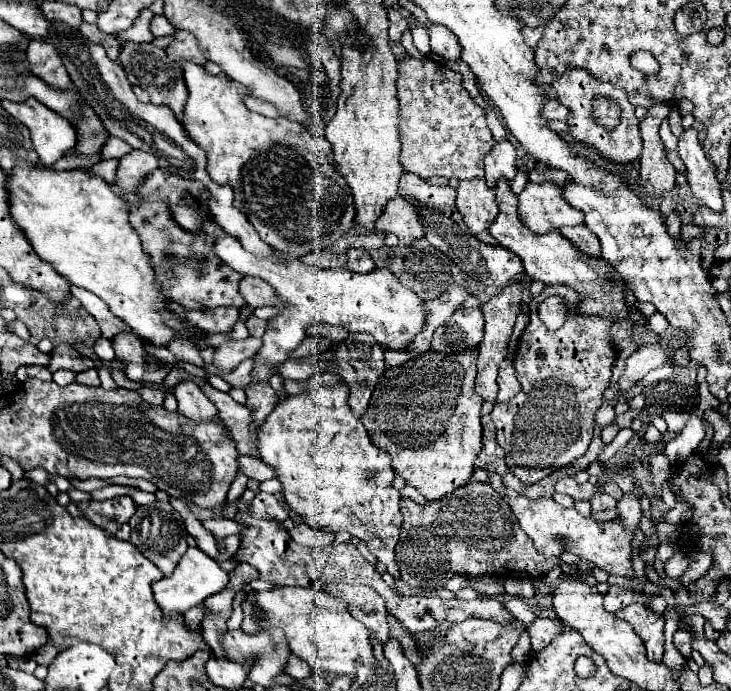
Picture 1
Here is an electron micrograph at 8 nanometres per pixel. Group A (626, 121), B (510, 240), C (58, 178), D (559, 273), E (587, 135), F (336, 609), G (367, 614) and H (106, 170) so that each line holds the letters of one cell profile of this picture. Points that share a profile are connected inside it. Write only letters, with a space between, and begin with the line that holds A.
A E
B D
C
F
G
H

